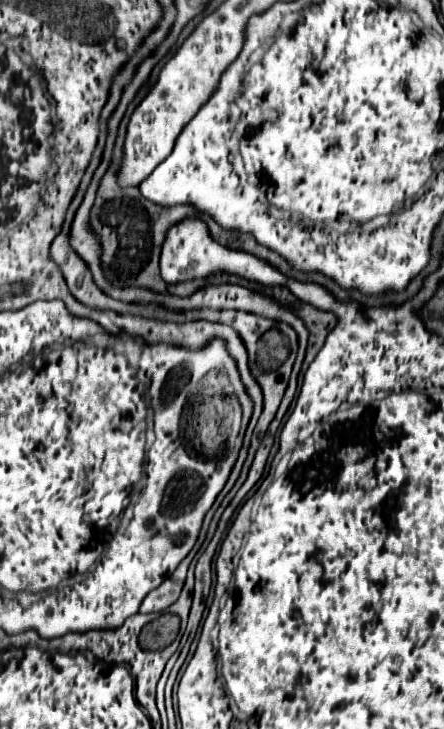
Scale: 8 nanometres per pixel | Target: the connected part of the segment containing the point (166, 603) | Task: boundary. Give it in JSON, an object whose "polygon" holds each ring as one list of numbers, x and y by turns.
{"polygon":[[187,556,179,566,177,570,173,572,173,576,169,576,159,588,155,588,149,598,143,600,141,604,141,612,143,614,151,614,151,612,165,612,181,594,183,590,183,584,185,584,185,578,187,578,187,568,191,564,191,556]]}

